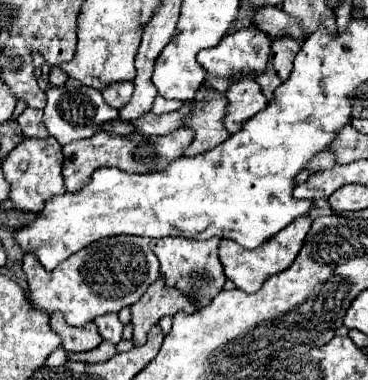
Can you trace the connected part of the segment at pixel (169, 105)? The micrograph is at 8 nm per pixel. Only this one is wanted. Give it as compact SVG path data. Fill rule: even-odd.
M157 96L155 98L155 104L153 104L153 108L151 108L151 112L153 114L167 114L167 112L175 112L175 110L179 110L183 104L181 102L169 102L169 100L165 100L165 98L161 98L161 96Z

